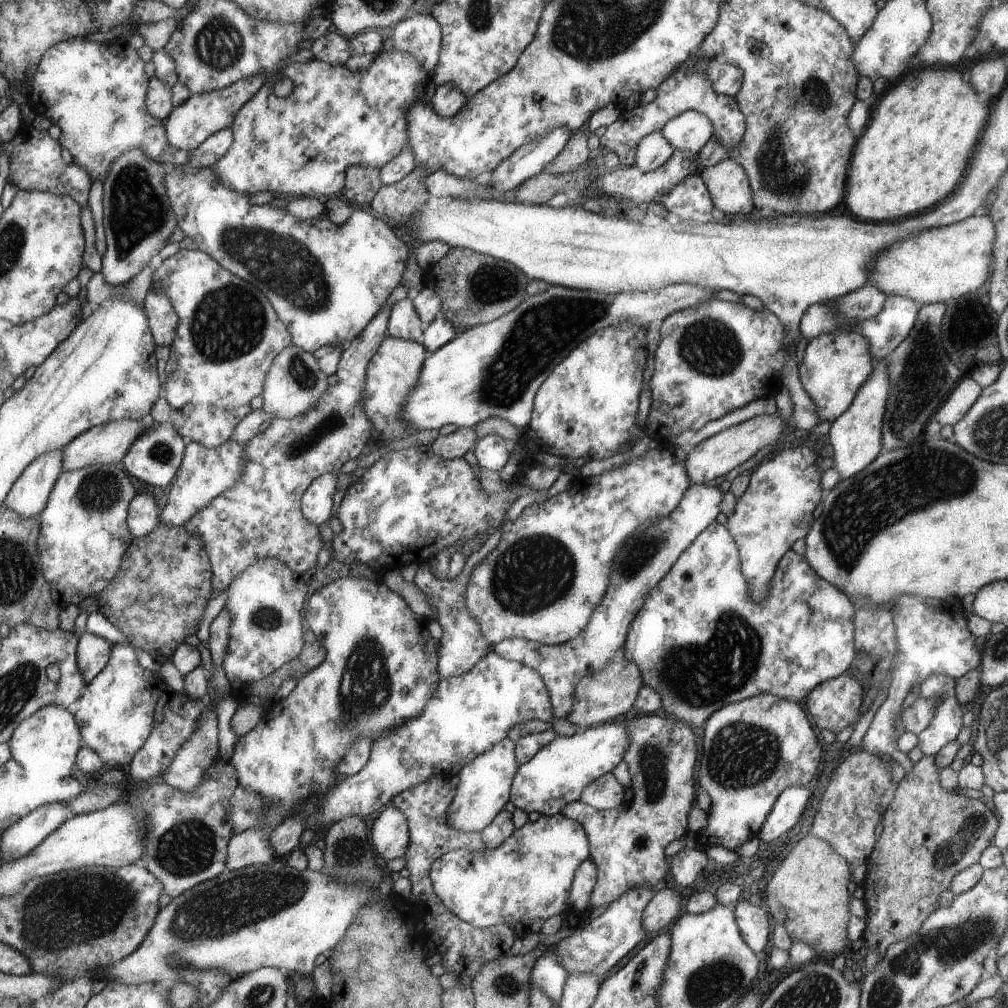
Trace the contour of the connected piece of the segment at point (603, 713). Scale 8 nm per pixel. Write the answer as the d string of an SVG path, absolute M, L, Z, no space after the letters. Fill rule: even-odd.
M623 648L620 649L606 668L584 677L575 688L575 706L567 719L578 724L581 730L600 723L614 723L616 718L634 706L640 690L642 690L643 674L639 666L630 658L626 658Z

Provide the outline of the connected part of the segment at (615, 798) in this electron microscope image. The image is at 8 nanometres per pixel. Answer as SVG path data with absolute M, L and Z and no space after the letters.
M607 773L583 790L582 801L601 811L616 810L625 805L626 789L612 774Z

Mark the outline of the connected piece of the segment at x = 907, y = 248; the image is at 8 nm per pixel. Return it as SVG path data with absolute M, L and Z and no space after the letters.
M980 212L953 225L929 228L919 232L919 235L902 239L871 264L871 274L868 278L867 272L867 280L884 293L908 296L920 301L920 304L956 300L960 294L988 284L993 270L991 262L994 244L993 222L989 216Z

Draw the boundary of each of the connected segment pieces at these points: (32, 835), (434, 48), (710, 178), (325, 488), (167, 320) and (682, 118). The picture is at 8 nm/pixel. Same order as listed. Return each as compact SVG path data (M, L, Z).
M55 802L35 808L18 823L5 830L2 841L3 864L36 848L49 834L74 815L67 802Z
M417 14L400 21L390 39L395 49L418 57L429 73L433 74L439 66L442 25L431 14Z
M726 159L703 168L699 175L711 190L712 200L721 214L750 214L754 210L751 184L746 170L739 162Z
M324 473L304 491L302 498L303 515L317 527L332 516L334 492L338 484L336 473Z
M152 287L146 295L143 307L150 321L151 333L156 339L156 346L170 346L179 321L170 299L159 287Z
M695 110L683 112L672 119L661 133L675 150L690 151L695 155L714 136L710 119Z

